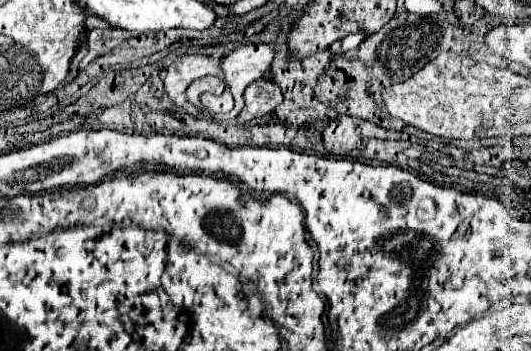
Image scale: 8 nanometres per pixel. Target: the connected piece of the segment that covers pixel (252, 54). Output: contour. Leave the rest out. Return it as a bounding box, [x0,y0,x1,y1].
[221,44,273,118]

